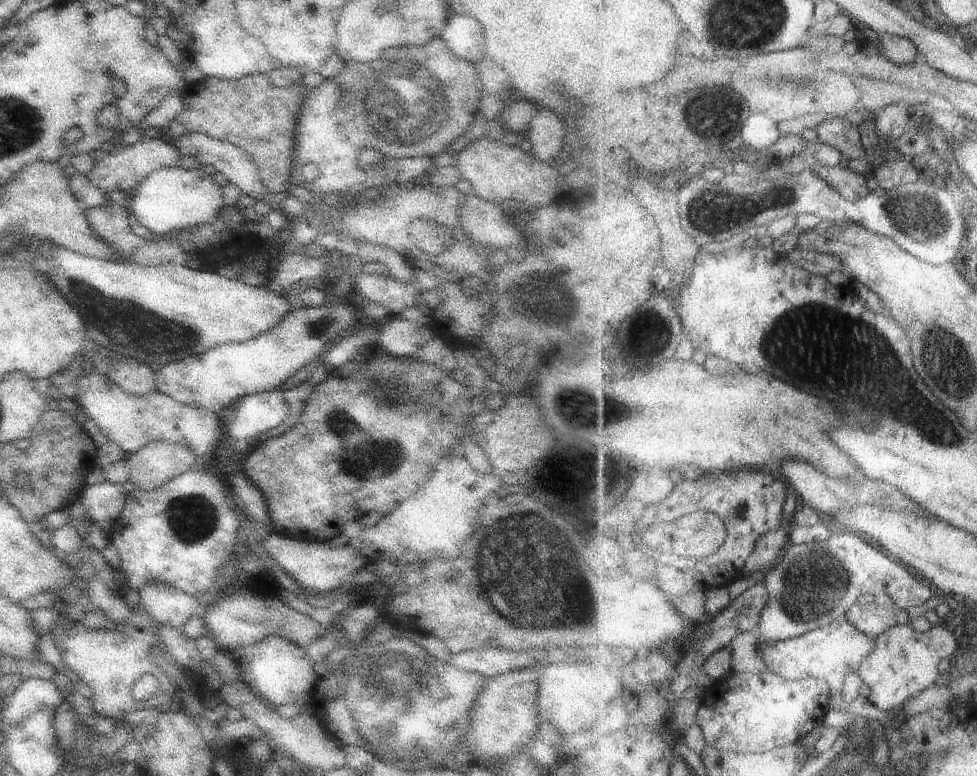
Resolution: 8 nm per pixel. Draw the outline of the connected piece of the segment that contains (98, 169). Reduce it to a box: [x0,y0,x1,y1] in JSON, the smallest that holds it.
[87,136,183,192]

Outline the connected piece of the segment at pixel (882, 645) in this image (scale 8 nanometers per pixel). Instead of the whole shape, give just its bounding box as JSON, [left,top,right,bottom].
[859,624,959,714]

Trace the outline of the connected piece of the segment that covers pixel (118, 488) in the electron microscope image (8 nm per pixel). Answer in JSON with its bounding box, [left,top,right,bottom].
[80,481,127,535]

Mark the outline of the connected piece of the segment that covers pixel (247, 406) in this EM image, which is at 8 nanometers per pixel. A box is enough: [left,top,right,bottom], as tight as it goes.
[228,390,289,441]

